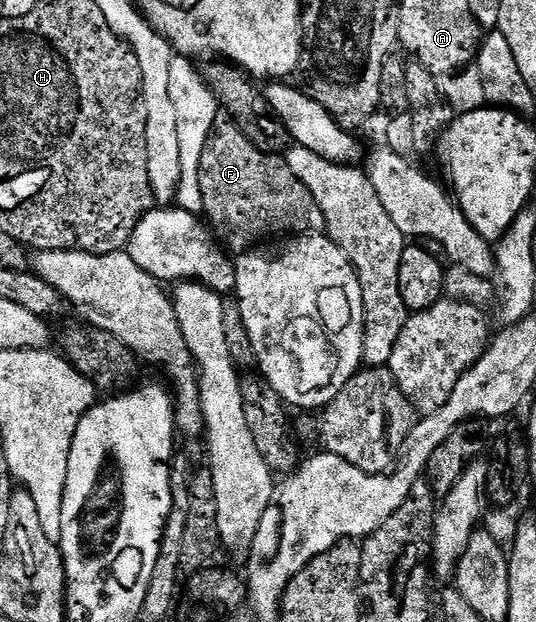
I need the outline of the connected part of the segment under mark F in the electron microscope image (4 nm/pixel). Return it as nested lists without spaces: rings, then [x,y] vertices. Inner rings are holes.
[[[217,114],[214,125],[210,129],[210,137],[206,137],[206,149],[202,149],[200,188],[204,202],[204,215],[209,219],[207,222],[218,236],[219,242],[227,245],[232,251],[236,250],[236,253],[243,253],[263,244],[267,240],[264,239],[267,235],[284,237],[289,233],[323,232],[325,226],[322,209],[314,201],[310,189],[306,189],[304,182],[292,172],[287,158],[279,154],[262,152],[251,143],[248,137],[242,139],[241,133],[234,131],[238,128],[235,121],[227,114]]]

